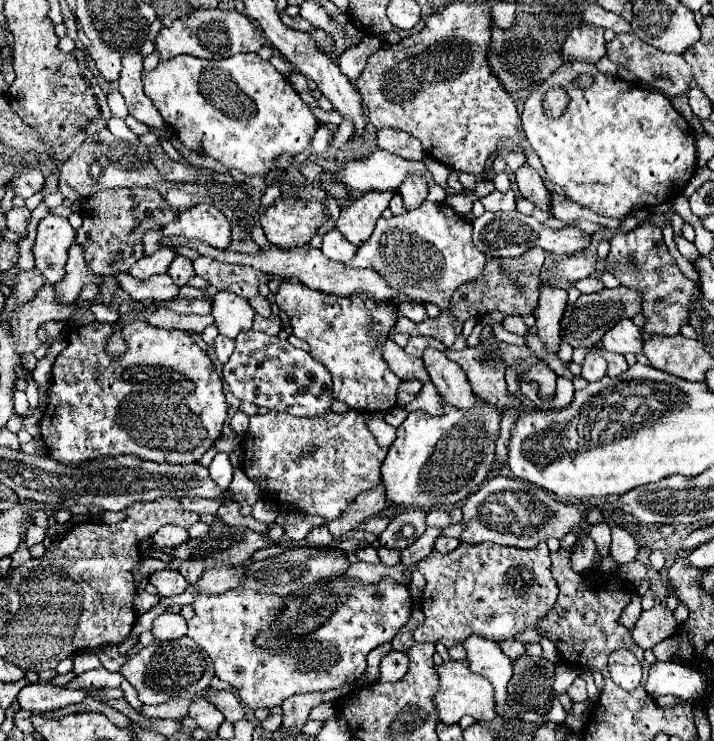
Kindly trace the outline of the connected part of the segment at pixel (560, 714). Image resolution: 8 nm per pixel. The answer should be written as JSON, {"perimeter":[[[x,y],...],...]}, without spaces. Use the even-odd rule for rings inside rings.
{"perimeter":[[[554,700],[551,710],[545,714],[543,721],[553,721],[563,724],[566,718],[564,707],[558,701]]]}

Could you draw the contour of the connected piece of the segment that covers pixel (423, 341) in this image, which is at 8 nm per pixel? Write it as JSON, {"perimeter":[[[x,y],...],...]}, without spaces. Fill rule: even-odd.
{"perimeter":[[[411,336],[409,338],[409,342],[407,342],[407,346],[403,348],[407,354],[413,354],[413,356],[421,356],[423,354],[423,350],[428,346],[432,345],[433,339],[430,337],[424,336]]]}

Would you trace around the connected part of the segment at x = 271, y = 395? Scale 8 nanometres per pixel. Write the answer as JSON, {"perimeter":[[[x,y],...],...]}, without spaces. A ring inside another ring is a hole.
{"perimeter":[[[255,330],[241,332],[235,340],[235,352],[223,366],[223,378],[229,384],[229,392],[241,402],[251,402],[297,418],[319,418],[331,412],[333,394],[327,368],[301,348],[291,346],[287,340],[279,340],[279,336]]]}

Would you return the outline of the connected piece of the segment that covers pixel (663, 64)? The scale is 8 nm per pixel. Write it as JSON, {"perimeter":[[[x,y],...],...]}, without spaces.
{"perimeter":[[[617,34],[609,44],[607,44],[607,56],[617,64],[623,66],[627,70],[631,70],[639,80],[655,86],[657,90],[661,90],[663,94],[669,96],[679,96],[685,94],[689,90],[689,80],[693,78],[693,70],[691,66],[683,60],[681,54],[667,54],[643,40],[639,40],[639,36],[631,34]]]}

